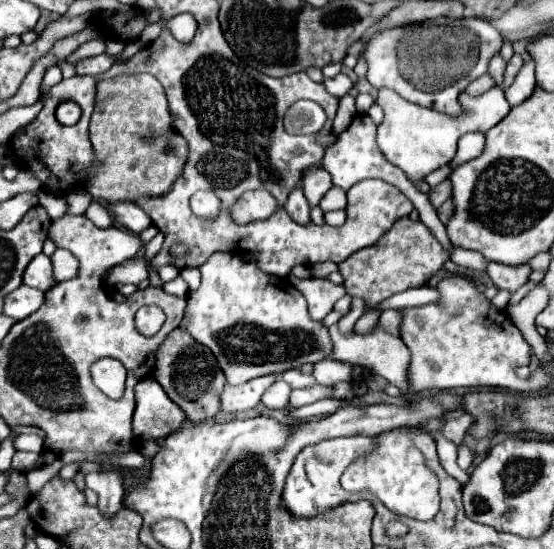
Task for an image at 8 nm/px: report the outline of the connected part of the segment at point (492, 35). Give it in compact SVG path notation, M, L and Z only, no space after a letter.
M442 17L442 25L418 23L406 27L394 27L378 31L366 39L364 57L368 61L366 79L376 87L388 87L400 97L430 107L448 115L458 115L458 95L488 71L488 61L500 53L502 35L490 21L480 17L448 19Z

